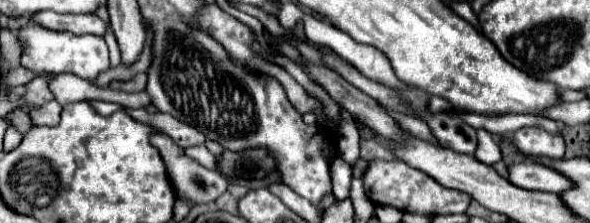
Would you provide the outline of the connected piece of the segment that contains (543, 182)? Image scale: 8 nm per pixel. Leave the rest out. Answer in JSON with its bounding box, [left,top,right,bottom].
[508,161,574,193]

